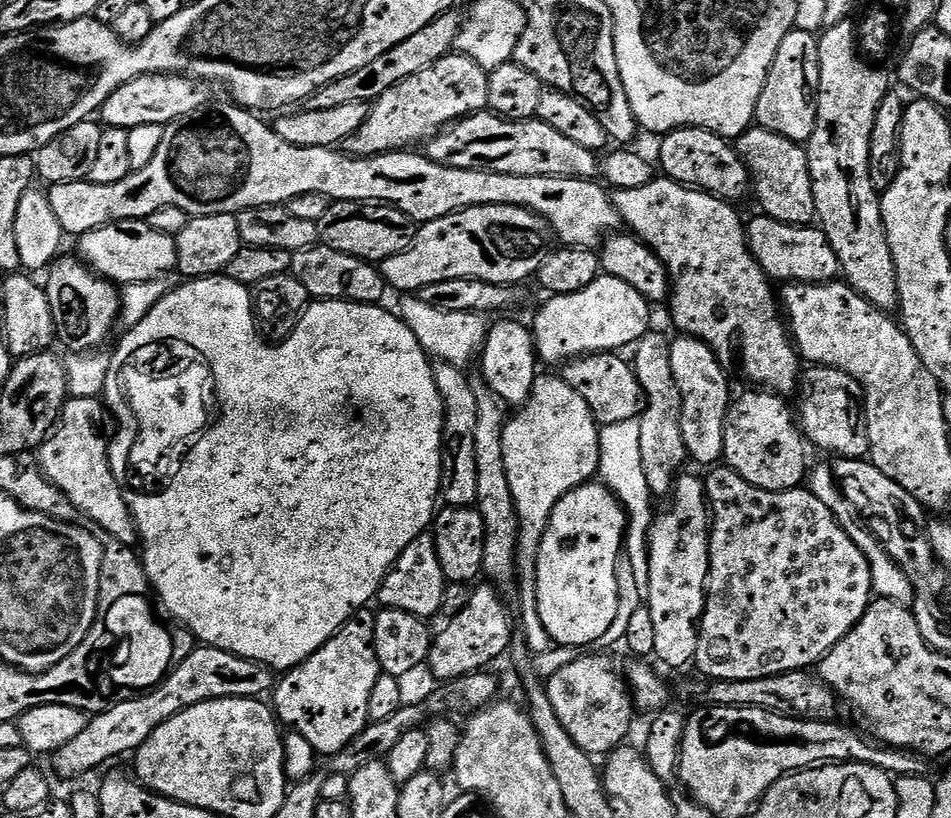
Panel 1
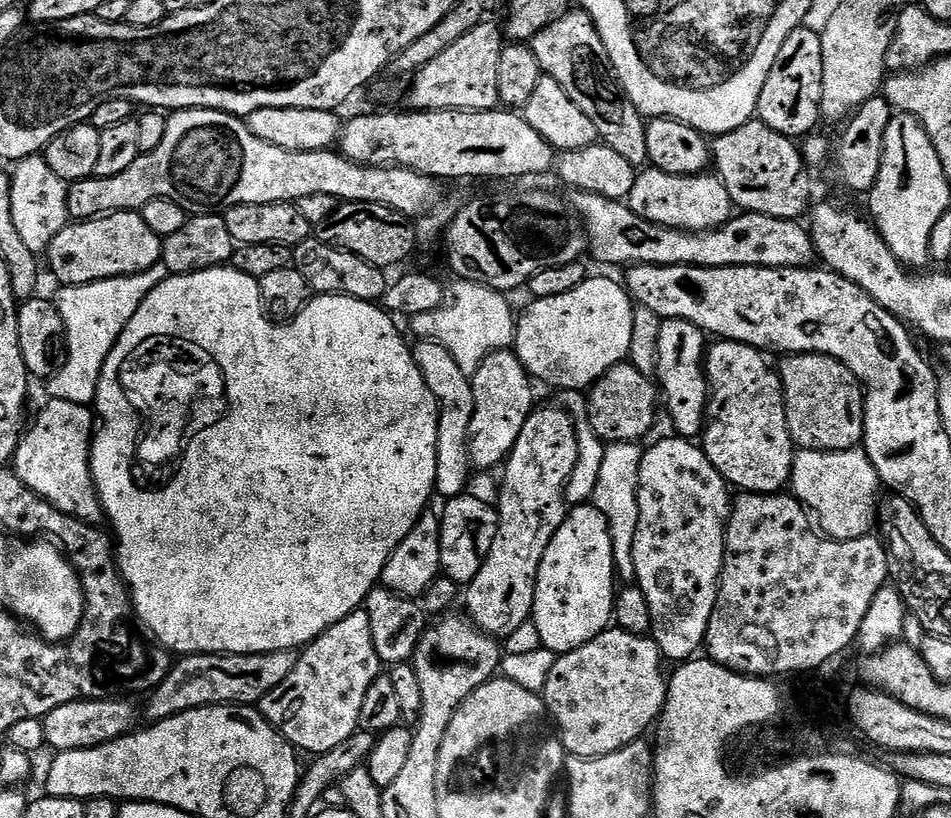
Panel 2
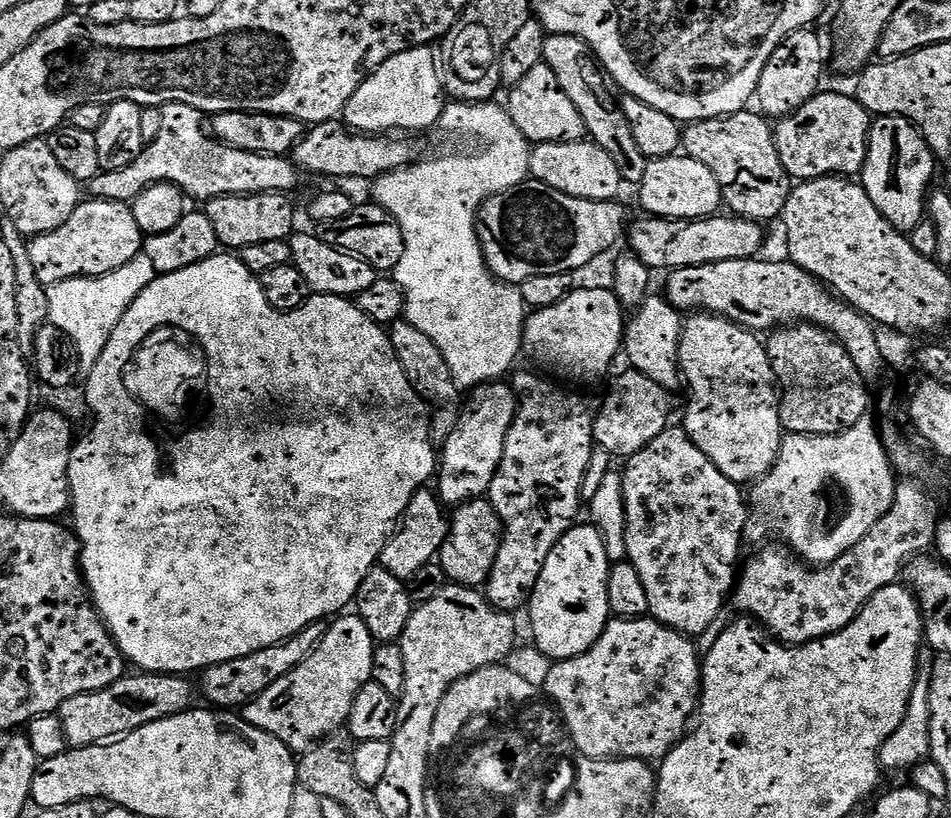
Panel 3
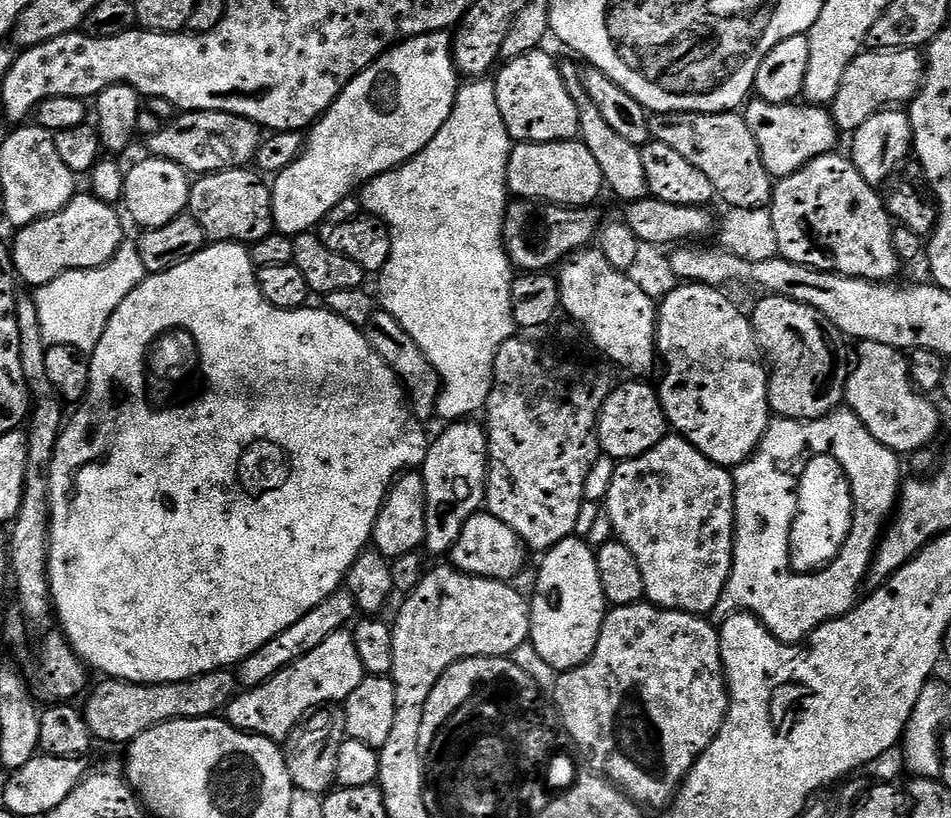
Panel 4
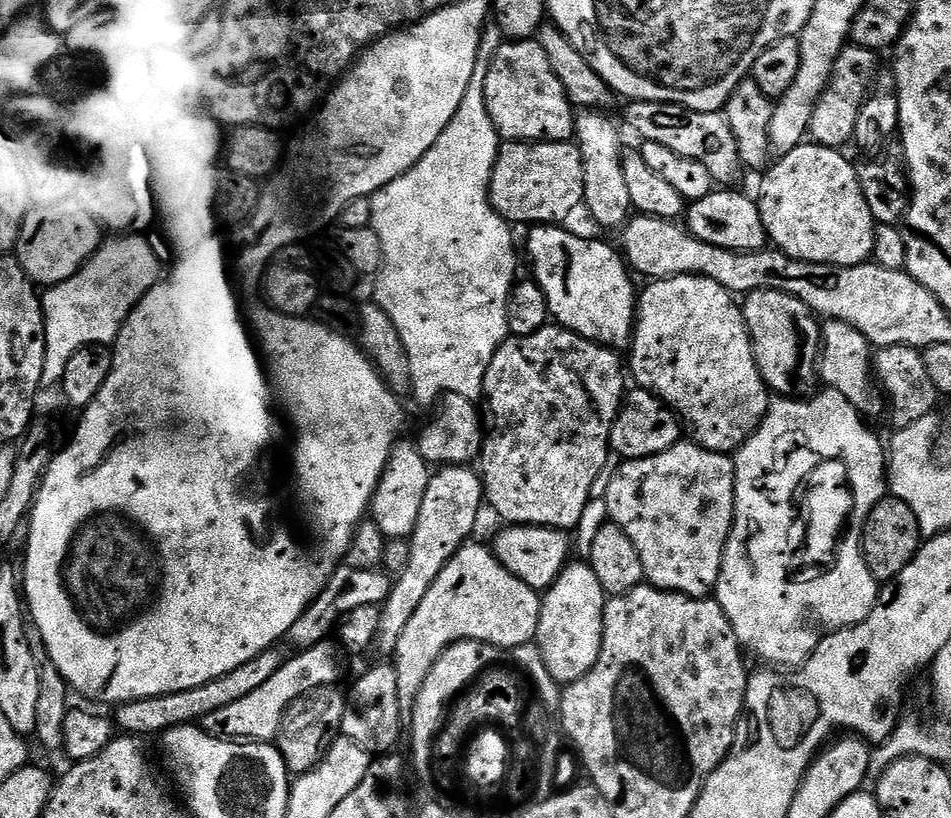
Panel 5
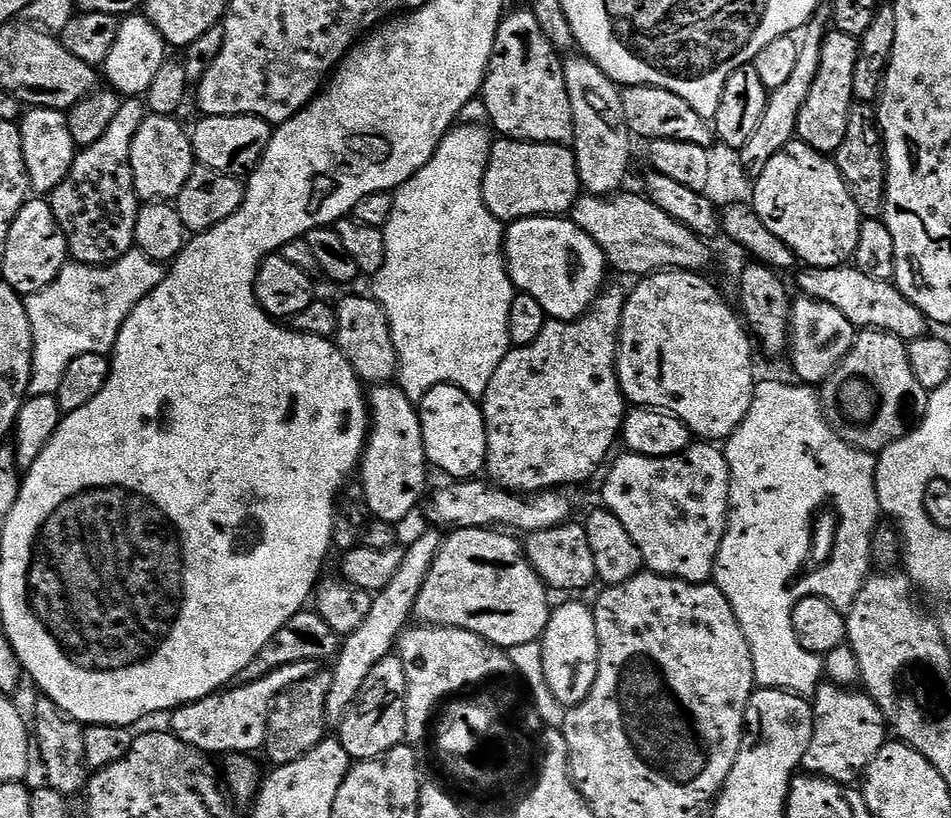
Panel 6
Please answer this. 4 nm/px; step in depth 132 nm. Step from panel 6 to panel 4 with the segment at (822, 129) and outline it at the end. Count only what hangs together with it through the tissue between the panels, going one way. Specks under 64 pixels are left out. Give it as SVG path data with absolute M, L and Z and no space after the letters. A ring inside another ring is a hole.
M897 48L895 50L865 50L846 66L842 86L833 98L830 111L835 118L839 131L851 134L866 122L874 113L904 106L920 93L924 84L926 60L915 48Z

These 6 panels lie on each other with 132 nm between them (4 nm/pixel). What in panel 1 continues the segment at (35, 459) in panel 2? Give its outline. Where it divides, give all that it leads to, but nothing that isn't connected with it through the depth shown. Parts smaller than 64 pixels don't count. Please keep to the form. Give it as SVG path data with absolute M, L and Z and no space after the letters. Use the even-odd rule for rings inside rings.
M70 398L64 403L64 410L51 436L38 449L40 468L46 474L46 478L54 482L54 486L58 486L58 490L62 490L62 494L66 494L66 498L70 498L70 502L74 502L74 506L82 510L82 514L86 514L86 518L94 518L94 522L98 522L102 530L114 534L118 542L132 546L138 540L136 519L132 516L125 489L123 487L120 489L120 484L116 481L116 472L108 461L108 440L104 437L106 408L100 403L97 398Z

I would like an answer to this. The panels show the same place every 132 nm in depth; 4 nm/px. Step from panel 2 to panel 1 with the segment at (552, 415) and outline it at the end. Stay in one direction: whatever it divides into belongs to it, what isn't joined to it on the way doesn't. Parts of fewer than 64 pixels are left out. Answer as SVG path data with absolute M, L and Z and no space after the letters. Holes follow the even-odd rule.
M488 582L473 587L466 610L451 617L447 621L448 625L441 632L435 633L426 668L437 676L437 681L457 680L460 676L487 669L487 664L494 663L503 652L505 655L509 651L514 635L512 616L508 613L503 598L495 591L499 592Z

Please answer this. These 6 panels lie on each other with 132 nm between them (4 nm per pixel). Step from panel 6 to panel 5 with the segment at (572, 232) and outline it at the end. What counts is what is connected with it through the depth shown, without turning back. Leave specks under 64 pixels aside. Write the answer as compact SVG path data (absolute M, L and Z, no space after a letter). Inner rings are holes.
M536 226L528 236L528 252L532 255L534 279L546 294L549 317L559 327L577 332L582 338L605 344L608 348L624 350L632 343L632 333L636 327L638 288L632 285L634 279L623 255L600 240L587 240L567 232L564 226Z

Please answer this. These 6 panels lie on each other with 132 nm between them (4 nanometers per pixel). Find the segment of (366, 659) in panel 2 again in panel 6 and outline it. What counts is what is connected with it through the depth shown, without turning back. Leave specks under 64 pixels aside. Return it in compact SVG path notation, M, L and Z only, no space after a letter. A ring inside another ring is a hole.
M317 661L294 662L290 666L282 666L270 674L266 674L257 680L237 683L235 686L225 687L223 690L213 692L211 696L196 700L193 704L184 704L181 708L171 713L172 725L170 731L173 736L180 739L187 748L196 748L205 754L220 752L219 754L256 754L264 747L266 738L266 726L268 725L268 714L272 711L272 702L276 695L286 691L290 686L310 678L318 671Z

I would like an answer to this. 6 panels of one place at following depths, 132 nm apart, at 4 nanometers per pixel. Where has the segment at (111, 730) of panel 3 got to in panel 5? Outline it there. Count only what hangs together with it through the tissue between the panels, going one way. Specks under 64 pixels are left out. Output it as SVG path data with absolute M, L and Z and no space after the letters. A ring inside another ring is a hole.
M276 646L267 648L262 654L250 658L250 662L242 662L242 666L238 666L238 670L230 670L230 674L222 674L222 678L214 678L202 686L194 686L194 690L131 700L119 705L115 709L115 727L121 733L130 736L149 738L148 736L154 735L153 737L155 737L157 734L164 733L168 728L203 722L206 714L214 714L214 710L222 710L222 706L230 706L234 702L239 702L241 698L246 698L246 694L258 690L258 686L262 686L262 682L267 682L284 665L286 656L285 653L280 653L280 650Z

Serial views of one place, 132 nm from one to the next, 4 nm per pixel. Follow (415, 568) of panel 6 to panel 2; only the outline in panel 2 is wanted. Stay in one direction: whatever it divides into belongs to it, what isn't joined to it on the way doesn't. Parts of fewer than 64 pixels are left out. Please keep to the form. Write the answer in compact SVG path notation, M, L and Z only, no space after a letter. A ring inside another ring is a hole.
M512 350L491 352L470 379L474 414L470 418L468 431L468 456L473 469L499 469L514 450L514 442L518 442L518 434L522 434L522 426L526 426L526 418L534 410L534 381Z

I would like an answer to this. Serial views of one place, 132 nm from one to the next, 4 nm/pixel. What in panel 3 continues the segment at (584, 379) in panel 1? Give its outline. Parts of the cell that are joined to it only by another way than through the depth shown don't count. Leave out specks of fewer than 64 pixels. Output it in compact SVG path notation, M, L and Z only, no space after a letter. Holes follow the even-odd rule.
M627 371L621 376L611 377L612 385L592 422L593 441L608 451L612 458L633 456L638 450L650 446L650 442L654 442L654 438L658 438L658 434L662 434L670 424L668 415L672 412L672 404L668 401L669 389L658 386L658 382L650 382L646 374Z

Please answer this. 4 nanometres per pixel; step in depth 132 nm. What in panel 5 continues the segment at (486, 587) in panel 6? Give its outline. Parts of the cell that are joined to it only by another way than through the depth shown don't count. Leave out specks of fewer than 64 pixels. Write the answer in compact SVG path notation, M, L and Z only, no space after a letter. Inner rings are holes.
M487 543L463 544L446 562L442 574L434 578L434 586L426 590L426 598L414 610L394 653L394 667L398 678L398 702L401 717L411 717L418 690L426 674L451 644L463 640L477 640L495 648L515 650L536 639L540 617L541 593L536 592L522 578L514 578L502 562L492 553Z

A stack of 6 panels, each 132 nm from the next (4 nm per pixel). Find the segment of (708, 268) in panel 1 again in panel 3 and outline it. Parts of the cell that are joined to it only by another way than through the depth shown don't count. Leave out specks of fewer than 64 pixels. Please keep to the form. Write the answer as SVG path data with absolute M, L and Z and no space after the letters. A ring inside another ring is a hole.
M683 154L649 160L638 191L645 213L648 216L660 216L663 220L703 220L706 216L717 215L724 199L718 178L710 174L709 168Z

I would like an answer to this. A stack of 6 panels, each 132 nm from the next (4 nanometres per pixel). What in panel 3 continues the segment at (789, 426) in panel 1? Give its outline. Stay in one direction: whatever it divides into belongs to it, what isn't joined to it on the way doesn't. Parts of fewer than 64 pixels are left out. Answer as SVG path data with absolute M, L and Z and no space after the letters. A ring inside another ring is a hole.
M697 311L683 321L680 330L680 374L683 387L688 387L682 427L694 446L736 484L748 486L764 477L774 466L780 453L780 441L786 435L780 425L780 394L765 341L725 316Z

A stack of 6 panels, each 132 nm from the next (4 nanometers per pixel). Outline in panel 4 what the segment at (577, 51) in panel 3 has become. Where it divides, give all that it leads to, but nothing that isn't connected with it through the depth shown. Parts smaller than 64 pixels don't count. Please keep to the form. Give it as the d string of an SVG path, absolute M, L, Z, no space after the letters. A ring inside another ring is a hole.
M564 62L560 64L560 73L566 82L566 90L570 90L576 103L580 119L579 139L590 150L590 154L594 154L594 159L598 161L598 166L604 175L607 191L609 193L612 191L618 199L624 200L623 202L649 199L646 169L642 167L640 148L635 144L626 142L626 138L622 138L622 134L614 134L613 127L606 122L606 118L602 118L601 111L598 110L598 106L594 106L594 102L589 98L588 92L584 88L581 69L578 70L574 65Z

